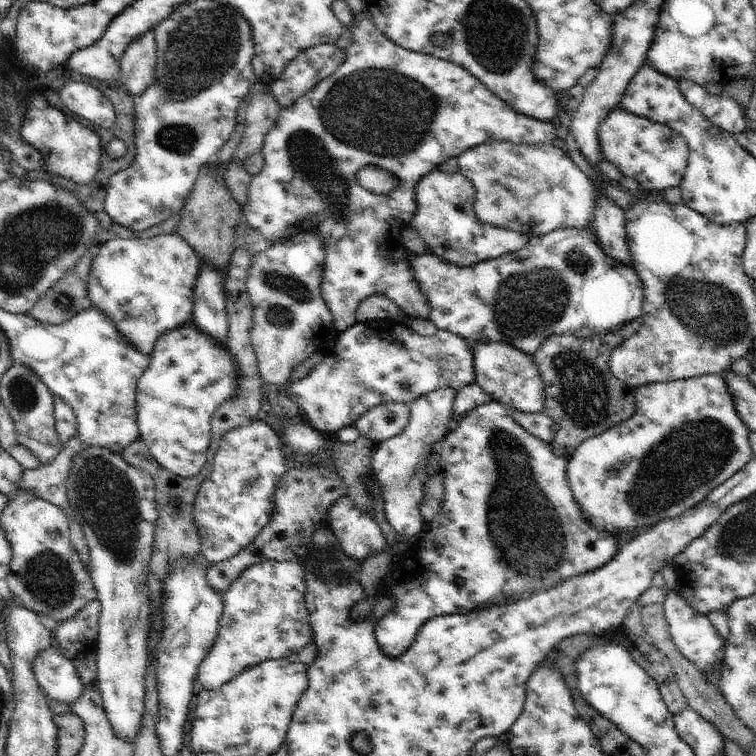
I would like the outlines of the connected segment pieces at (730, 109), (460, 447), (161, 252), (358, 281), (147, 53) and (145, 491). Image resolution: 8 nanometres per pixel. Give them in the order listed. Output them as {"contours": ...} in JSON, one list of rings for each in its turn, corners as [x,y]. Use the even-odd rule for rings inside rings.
{"contours":[[[[680,80],[678,90],[682,92],[694,108],[698,108],[714,126],[730,132],[730,134],[742,134],[748,131],[745,112],[740,108],[736,100],[722,96],[712,96],[704,86],[698,86],[689,80]]],[[[491,400],[485,402],[464,414],[464,418],[459,419],[459,423],[455,429],[452,429],[446,440],[441,442],[438,447],[438,452],[441,453],[441,474],[444,474],[444,502],[442,502],[442,508],[438,510],[438,514],[430,520],[425,522],[425,528],[418,535],[418,540],[414,542],[414,545],[403,553],[403,556],[395,562],[392,572],[388,572],[388,575],[383,578],[384,592],[392,598],[396,598],[396,606],[386,614],[379,618],[375,624],[376,642],[378,642],[378,648],[388,656],[388,658],[398,658],[402,656],[414,642],[414,637],[418,632],[418,628],[430,620],[430,618],[446,616],[446,614],[464,614],[464,612],[472,612],[474,608],[484,608],[486,604],[494,604],[494,602],[504,602],[506,598],[514,598],[514,596],[520,596],[525,598],[524,592],[528,594],[538,594],[538,592],[544,592],[544,590],[550,590],[554,584],[558,584],[560,580],[568,580],[570,578],[576,578],[576,576],[582,576],[582,574],[588,574],[606,566],[614,556],[618,554],[618,539],[608,532],[598,532],[596,528],[592,528],[592,524],[584,518],[582,510],[580,510],[580,504],[576,502],[572,487],[566,478],[566,470],[568,470],[569,458],[566,456],[558,456],[552,452],[552,448],[548,446],[547,442],[536,438],[528,434],[522,426],[511,417],[508,409],[505,405],[500,404],[498,401]]],[[[176,231],[151,239],[114,238],[102,245],[92,261],[87,280],[91,306],[102,310],[114,322],[116,330],[122,334],[122,338],[126,338],[126,342],[138,352],[150,356],[158,337],[193,320],[193,292],[200,272],[200,260],[192,245]]],[[[368,11],[358,13],[354,18],[354,24],[350,28],[352,32],[352,42],[345,48],[344,56],[346,60],[342,62],[342,66],[333,72],[328,78],[322,80],[315,86],[310,92],[304,94],[302,98],[294,101],[294,104],[284,108],[280,111],[274,128],[268,132],[265,136],[263,147],[261,148],[262,156],[265,156],[265,166],[262,170],[256,174],[253,174],[252,182],[249,184],[248,189],[248,204],[244,206],[241,214],[244,214],[243,219],[246,219],[249,226],[260,230],[265,240],[265,246],[274,246],[282,240],[286,240],[288,236],[296,236],[301,232],[312,232],[312,234],[318,234],[324,242],[324,270],[322,272],[321,291],[324,302],[328,305],[330,312],[332,313],[333,325],[336,333],[343,333],[348,328],[352,328],[354,324],[358,323],[356,318],[356,310],[360,306],[360,302],[364,302],[366,298],[374,296],[374,294],[380,294],[380,296],[386,296],[390,300],[396,302],[397,306],[402,308],[410,318],[420,317],[428,319],[430,316],[430,304],[428,304],[428,298],[420,292],[420,286],[418,282],[414,280],[414,270],[407,264],[408,251],[406,246],[400,243],[400,234],[406,224],[410,224],[414,218],[415,212],[418,208],[416,198],[416,184],[432,170],[437,169],[444,160],[452,158],[452,156],[459,157],[464,154],[466,150],[470,150],[475,146],[480,146],[485,142],[500,142],[511,140],[514,144],[550,144],[556,139],[556,126],[551,122],[540,122],[531,116],[520,114],[516,110],[512,110],[506,102],[504,102],[498,96],[494,96],[486,88],[482,86],[482,83],[475,77],[472,76],[465,68],[462,68],[459,64],[450,62],[448,59],[441,59],[437,56],[432,56],[426,53],[417,53],[404,48],[403,46],[397,45],[392,42],[385,34],[382,34],[374,26],[374,22],[368,16]],[[366,166],[376,166],[376,168],[382,168],[390,174],[394,174],[398,178],[398,188],[394,192],[390,192],[388,196],[384,194],[374,194],[366,188],[362,188],[358,182],[356,182],[356,174],[366,168]],[[300,224],[314,224],[312,230],[298,230]]],[[[154,28],[136,38],[120,58],[120,79],[135,100],[155,78],[157,42]]],[[[88,446],[85,447],[78,454],[73,456],[71,460],[71,469],[67,482],[66,496],[70,508],[73,510],[74,520],[80,522],[82,530],[88,544],[88,550],[90,551],[89,562],[86,564],[89,570],[91,579],[94,582],[94,588],[96,588],[98,602],[101,602],[101,611],[98,621],[98,638],[96,649],[96,666],[97,666],[97,678],[98,682],[96,686],[99,687],[102,694],[102,700],[104,704],[104,710],[116,736],[122,738],[122,740],[128,740],[128,742],[135,742],[136,736],[138,736],[138,730],[140,730],[140,724],[142,724],[142,718],[144,718],[144,708],[146,708],[146,668],[148,661],[148,636],[150,636],[150,596],[148,596],[148,584],[146,584],[146,572],[148,572],[148,560],[152,558],[155,526],[159,513],[156,506],[156,484],[154,478],[146,472],[128,464],[122,458],[122,452],[110,452],[110,448],[102,448],[102,446]]]]}

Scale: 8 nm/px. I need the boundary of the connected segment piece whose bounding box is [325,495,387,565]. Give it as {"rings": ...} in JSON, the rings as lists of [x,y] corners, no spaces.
{"rings":[[[347,495],[330,506],[325,526],[334,533],[344,554],[361,565],[367,557],[384,551],[387,546],[380,526]]]}

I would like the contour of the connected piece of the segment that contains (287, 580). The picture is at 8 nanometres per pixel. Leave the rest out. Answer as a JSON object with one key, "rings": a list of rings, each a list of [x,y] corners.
{"rings":[[[266,560],[244,570],[230,584],[224,593],[217,640],[202,660],[197,674],[204,689],[217,689],[260,662],[287,659],[313,642],[314,633],[304,600],[304,574],[298,562]]]}

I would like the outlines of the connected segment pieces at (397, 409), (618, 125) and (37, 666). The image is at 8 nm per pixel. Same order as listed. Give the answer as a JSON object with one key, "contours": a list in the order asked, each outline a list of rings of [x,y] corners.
{"contours":[[[[389,401],[370,409],[358,419],[355,427],[360,432],[360,436],[379,444],[392,436],[396,436],[396,434],[400,434],[406,428],[410,416],[409,404]]],[[[620,106],[614,108],[598,126],[598,140],[604,159],[624,176],[636,180],[644,192],[662,192],[666,188],[680,186],[687,172],[690,148],[684,136],[668,126],[632,114]]],[[[52,645],[42,650],[32,660],[32,670],[36,682],[45,691],[49,700],[60,700],[72,705],[82,691],[82,682],[74,664]]]]}

